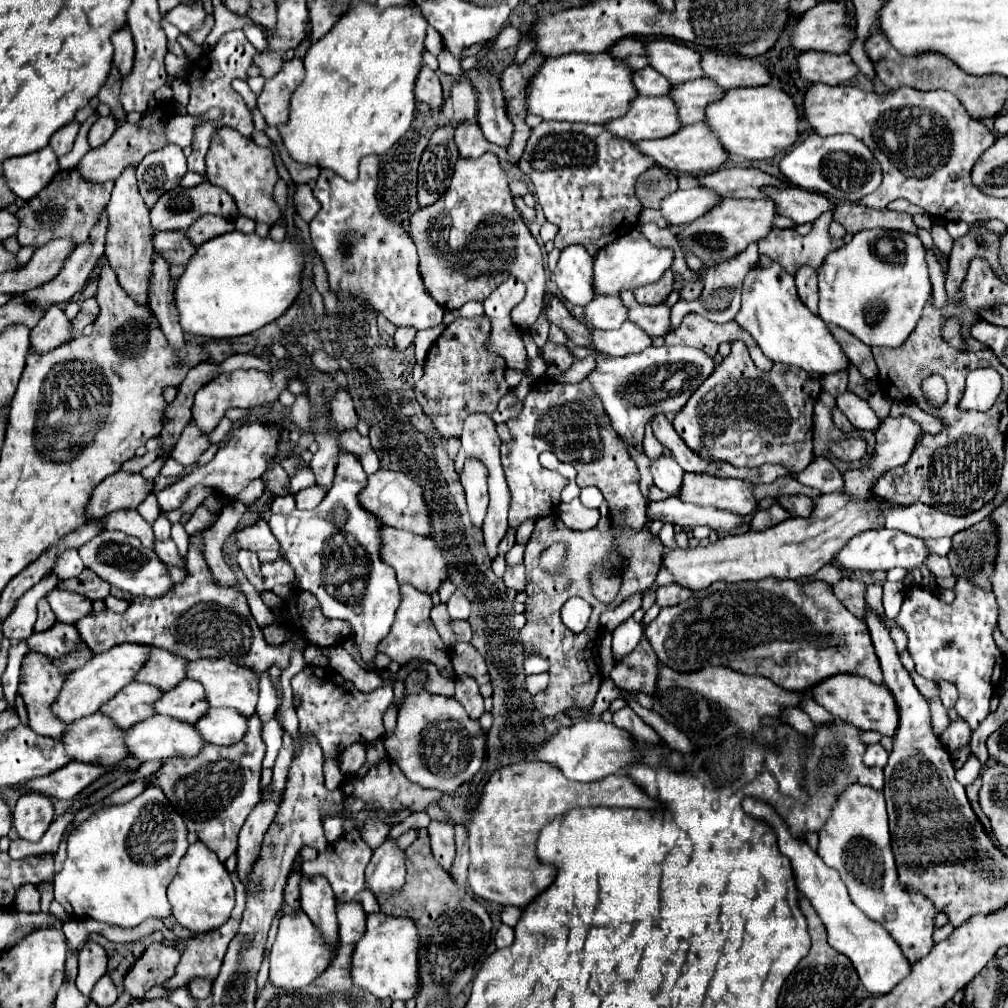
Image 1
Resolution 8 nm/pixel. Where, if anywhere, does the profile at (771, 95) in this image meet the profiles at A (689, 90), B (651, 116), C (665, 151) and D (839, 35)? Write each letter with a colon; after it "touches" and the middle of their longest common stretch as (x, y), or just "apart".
A: touches (708, 104)
B: apart
C: touches (716, 138)
D: apart

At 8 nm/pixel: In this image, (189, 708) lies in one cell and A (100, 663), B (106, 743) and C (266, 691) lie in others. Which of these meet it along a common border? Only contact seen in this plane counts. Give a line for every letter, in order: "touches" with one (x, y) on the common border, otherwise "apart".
A: apart
B: apart
C: apart

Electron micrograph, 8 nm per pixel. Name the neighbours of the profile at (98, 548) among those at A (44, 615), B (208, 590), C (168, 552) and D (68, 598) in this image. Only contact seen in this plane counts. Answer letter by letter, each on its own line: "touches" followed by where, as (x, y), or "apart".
A: apart
B: touches (153, 597)
C: touches (158, 556)
D: apart

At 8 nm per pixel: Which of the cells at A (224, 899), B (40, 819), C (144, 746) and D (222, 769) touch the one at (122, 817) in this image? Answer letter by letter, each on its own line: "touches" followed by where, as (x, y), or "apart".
A: touches (171, 881)
B: apart
C: apart
D: touches (172, 805)

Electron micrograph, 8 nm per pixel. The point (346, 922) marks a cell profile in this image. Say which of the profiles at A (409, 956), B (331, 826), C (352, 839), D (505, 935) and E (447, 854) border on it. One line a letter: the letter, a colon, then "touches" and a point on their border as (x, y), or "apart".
A: touches (362, 932)
B: apart
C: touches (356, 903)
D: apart
E: apart

